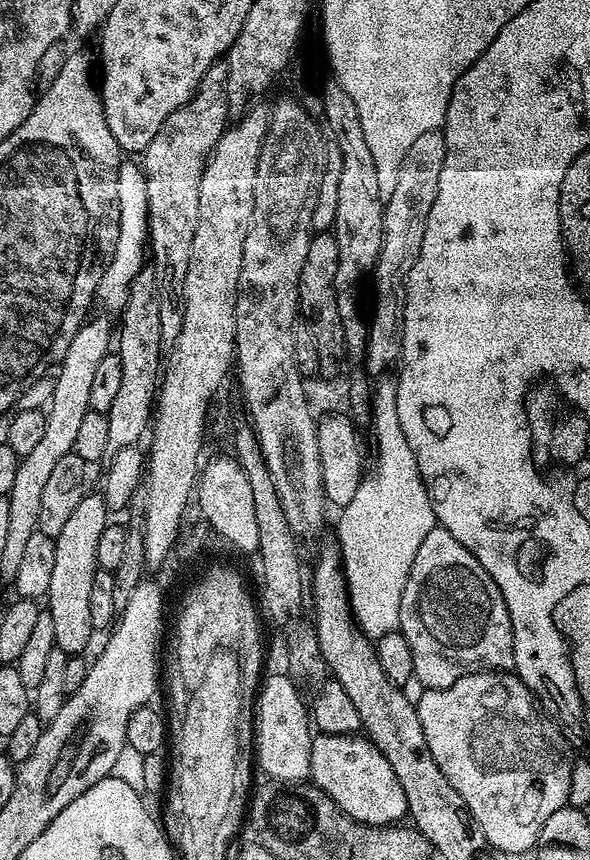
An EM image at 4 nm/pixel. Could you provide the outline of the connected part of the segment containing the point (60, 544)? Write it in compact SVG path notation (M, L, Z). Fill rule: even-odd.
M87 494L71 512L62 532L55 538L54 570L51 571L50 586L46 595L46 610L54 621L54 642L69 654L87 653L94 629L90 622L90 586L98 571L98 541L102 530L110 523L110 509L103 495Z

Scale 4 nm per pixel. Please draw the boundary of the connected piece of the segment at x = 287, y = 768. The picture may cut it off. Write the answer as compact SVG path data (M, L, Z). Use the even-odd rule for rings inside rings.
M283 674L284 676L272 676L263 681L262 687L258 692L258 703L254 709L254 760L260 768L268 776L273 776L273 781L276 782L304 782L309 779L308 771L310 770L310 750L312 749L313 729L310 727L310 712L306 707L306 700L300 697L301 689L298 687L295 679L291 675Z

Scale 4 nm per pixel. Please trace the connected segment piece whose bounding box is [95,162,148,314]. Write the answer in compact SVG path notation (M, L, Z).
M121 163L118 174L118 210L120 221L118 222L118 238L116 247L112 249L111 257L104 269L100 284L96 287L95 299L104 308L109 308L109 313L118 314L126 306L128 297L128 283L138 274L138 270L146 264L146 245L148 244L148 199L146 198L146 178L144 169L139 163Z

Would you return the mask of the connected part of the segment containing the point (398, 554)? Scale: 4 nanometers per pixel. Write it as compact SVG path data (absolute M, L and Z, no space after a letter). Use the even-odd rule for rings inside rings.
M395 379L384 380L377 388L375 385L371 428L372 440L376 443L376 457L372 464L370 460L370 471L361 479L358 490L354 490L354 498L347 500L341 507L344 509L341 510L340 521L336 524L335 543L340 549L340 563L344 566L352 619L356 621L357 629L374 642L382 634L390 634L399 629L402 590L406 590L406 578L410 574L410 566L414 566L414 554L418 554L418 546L422 546L426 534L430 534L430 530L437 527L437 523L434 510L430 506L430 498L426 494L426 486L416 465L414 450L410 450L410 442L406 442L402 422L398 419Z

